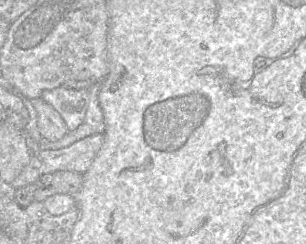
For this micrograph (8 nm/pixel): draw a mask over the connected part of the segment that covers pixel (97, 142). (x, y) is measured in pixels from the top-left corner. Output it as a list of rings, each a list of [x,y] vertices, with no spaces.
[[[103,133],[94,134],[76,141],[62,149],[38,150],[42,175],[58,171],[85,174],[104,142]]]

